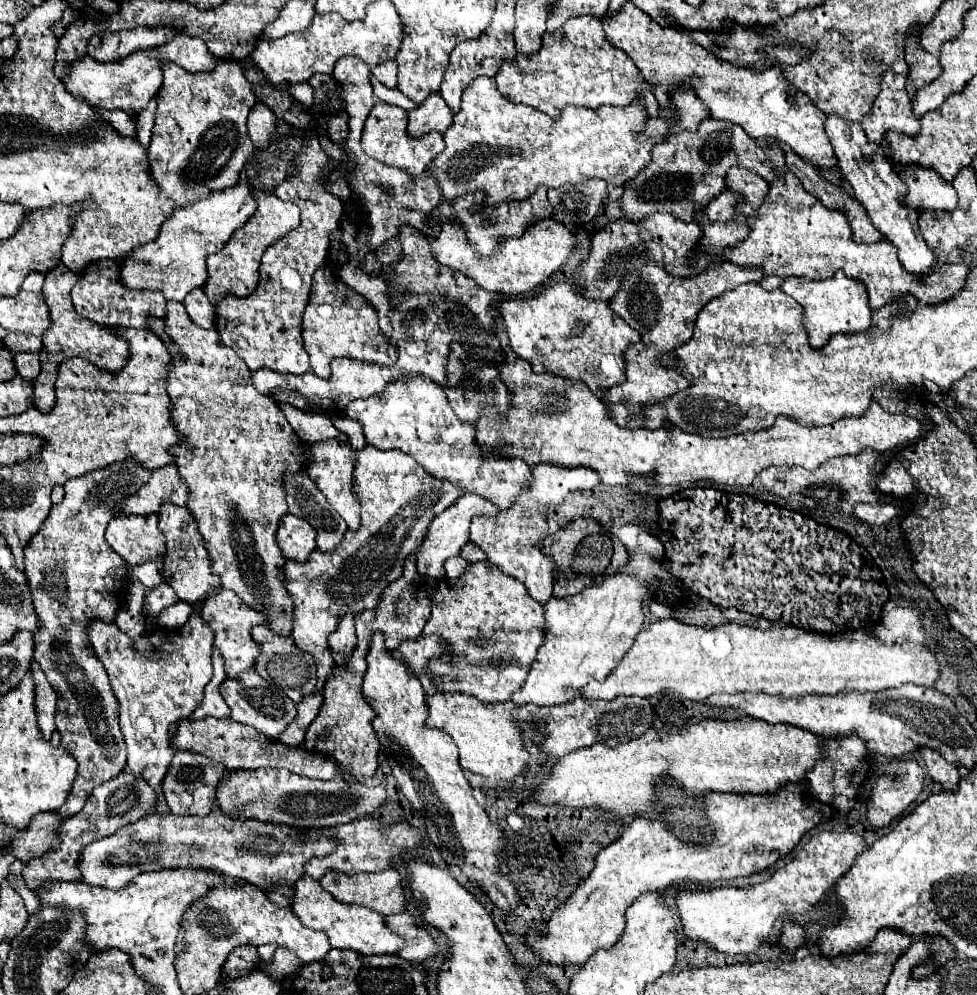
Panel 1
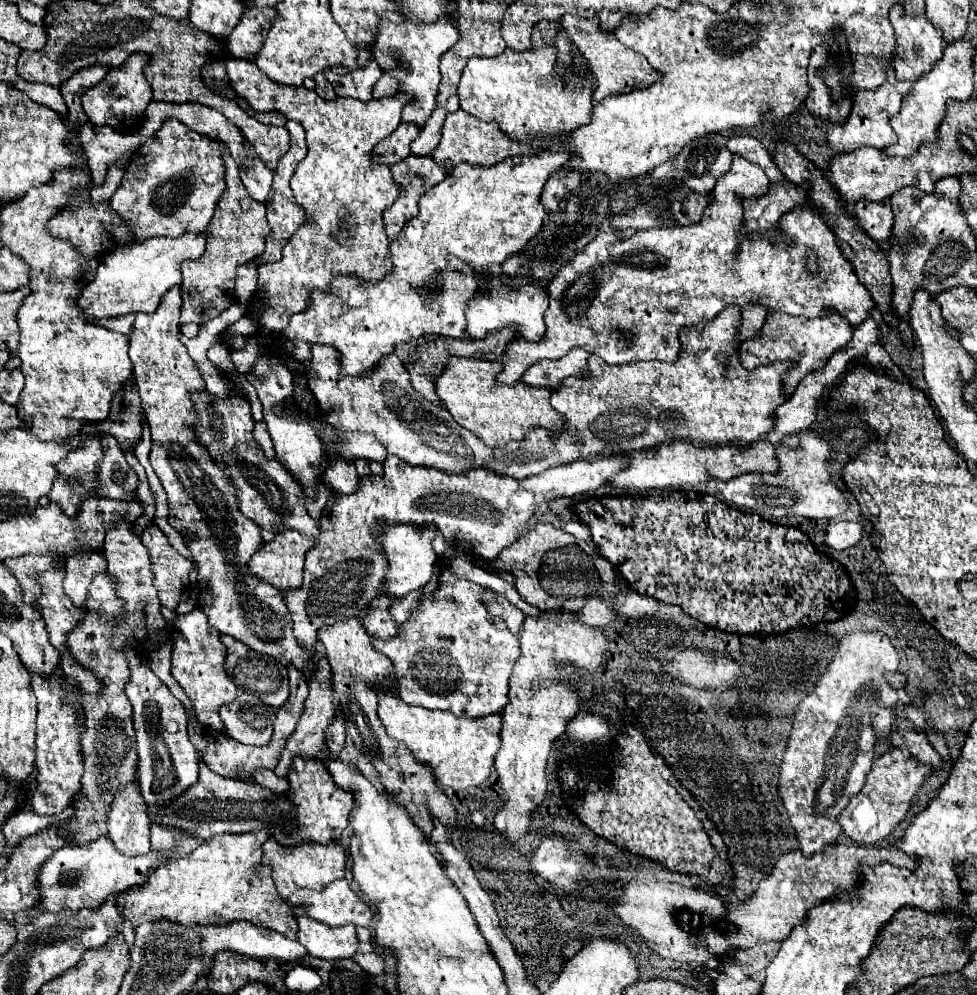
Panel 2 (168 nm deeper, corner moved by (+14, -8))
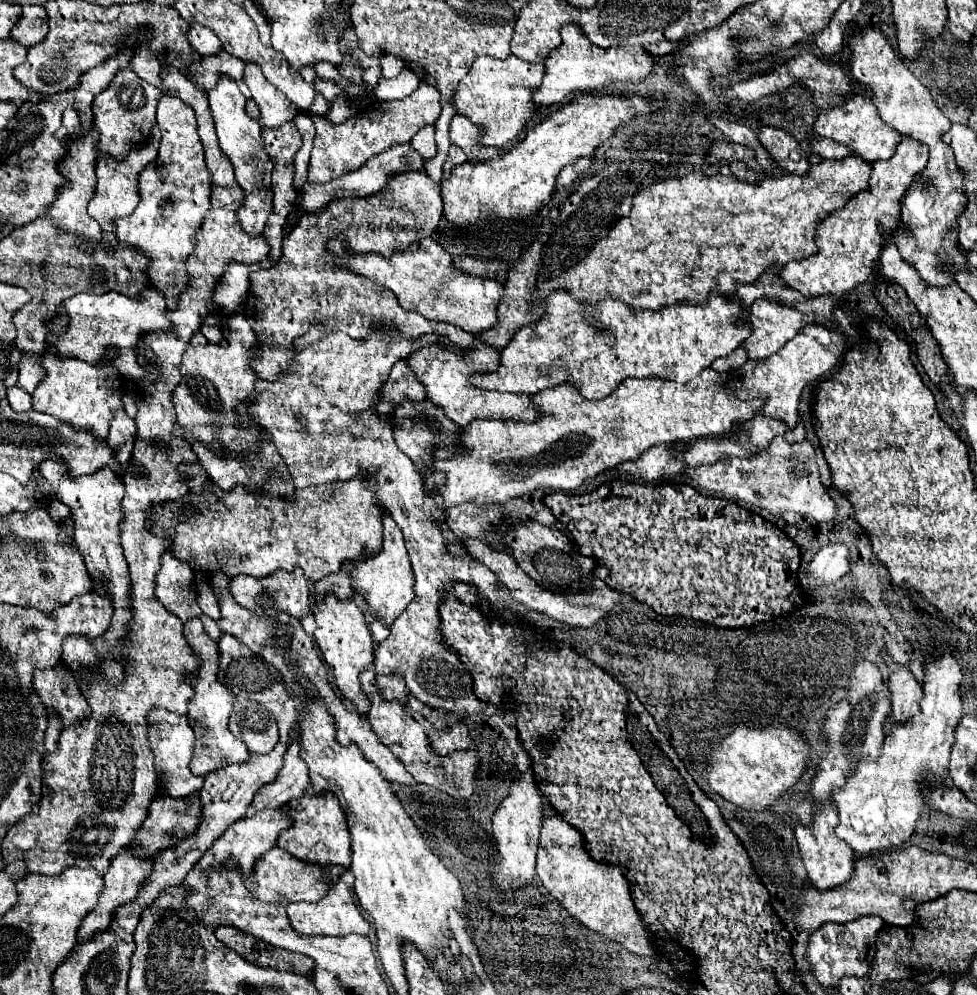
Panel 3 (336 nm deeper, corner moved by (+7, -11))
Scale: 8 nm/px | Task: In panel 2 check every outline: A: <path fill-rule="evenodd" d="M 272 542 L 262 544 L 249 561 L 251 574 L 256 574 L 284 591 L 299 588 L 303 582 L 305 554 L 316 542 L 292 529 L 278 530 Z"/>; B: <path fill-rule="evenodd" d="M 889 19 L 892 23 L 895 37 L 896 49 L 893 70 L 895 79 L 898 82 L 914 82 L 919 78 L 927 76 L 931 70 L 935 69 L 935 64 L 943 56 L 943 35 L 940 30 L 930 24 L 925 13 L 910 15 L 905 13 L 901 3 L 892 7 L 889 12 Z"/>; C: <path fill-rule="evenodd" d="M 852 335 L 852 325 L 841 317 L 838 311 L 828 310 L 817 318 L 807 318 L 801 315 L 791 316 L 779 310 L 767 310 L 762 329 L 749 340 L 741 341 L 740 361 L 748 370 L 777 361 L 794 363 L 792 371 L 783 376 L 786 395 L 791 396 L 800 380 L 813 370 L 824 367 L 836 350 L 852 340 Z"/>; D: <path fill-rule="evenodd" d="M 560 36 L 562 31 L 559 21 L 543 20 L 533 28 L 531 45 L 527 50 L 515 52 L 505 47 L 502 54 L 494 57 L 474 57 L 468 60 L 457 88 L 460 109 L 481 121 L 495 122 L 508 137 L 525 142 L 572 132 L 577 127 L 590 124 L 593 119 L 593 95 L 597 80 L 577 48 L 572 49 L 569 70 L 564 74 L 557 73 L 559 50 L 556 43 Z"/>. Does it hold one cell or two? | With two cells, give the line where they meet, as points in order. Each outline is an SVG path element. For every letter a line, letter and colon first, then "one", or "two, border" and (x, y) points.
A: one
B: one
C: one
D: one

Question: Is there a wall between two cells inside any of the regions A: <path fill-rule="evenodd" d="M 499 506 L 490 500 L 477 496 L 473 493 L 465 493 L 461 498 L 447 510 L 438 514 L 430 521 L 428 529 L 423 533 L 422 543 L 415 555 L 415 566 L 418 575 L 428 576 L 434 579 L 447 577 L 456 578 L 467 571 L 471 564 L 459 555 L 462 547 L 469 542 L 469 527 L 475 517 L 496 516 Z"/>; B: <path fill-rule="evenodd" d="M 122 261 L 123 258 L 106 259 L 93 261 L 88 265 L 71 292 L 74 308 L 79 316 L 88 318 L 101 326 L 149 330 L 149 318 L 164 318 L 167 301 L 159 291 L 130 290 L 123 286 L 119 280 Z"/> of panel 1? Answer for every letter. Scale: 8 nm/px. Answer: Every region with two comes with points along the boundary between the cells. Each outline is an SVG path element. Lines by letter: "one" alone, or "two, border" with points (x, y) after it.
A: two, border (458, 555), (451, 556), (444, 563), (445, 576)
B: one

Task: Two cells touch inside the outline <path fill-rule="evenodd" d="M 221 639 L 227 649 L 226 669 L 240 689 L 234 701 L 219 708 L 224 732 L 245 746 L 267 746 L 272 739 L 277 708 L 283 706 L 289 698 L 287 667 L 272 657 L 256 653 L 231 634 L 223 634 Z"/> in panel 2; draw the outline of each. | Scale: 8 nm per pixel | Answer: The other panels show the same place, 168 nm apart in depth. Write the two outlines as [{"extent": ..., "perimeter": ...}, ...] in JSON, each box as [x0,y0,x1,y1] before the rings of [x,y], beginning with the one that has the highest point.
[{"extent":[221,634,290,709],"perimeter":[[[223,634],[221,639],[227,649],[226,669],[233,681],[238,684],[240,692],[256,694],[261,702],[264,702],[267,706],[275,707],[275,709],[283,706],[290,693],[287,667],[274,661],[272,657],[256,653],[231,634]]]},{"extent":[219,692,277,746],"perimeter":[[[240,692],[234,701],[219,708],[219,715],[225,727],[225,734],[245,746],[267,746],[272,739],[277,709],[267,706],[256,694]]]}]

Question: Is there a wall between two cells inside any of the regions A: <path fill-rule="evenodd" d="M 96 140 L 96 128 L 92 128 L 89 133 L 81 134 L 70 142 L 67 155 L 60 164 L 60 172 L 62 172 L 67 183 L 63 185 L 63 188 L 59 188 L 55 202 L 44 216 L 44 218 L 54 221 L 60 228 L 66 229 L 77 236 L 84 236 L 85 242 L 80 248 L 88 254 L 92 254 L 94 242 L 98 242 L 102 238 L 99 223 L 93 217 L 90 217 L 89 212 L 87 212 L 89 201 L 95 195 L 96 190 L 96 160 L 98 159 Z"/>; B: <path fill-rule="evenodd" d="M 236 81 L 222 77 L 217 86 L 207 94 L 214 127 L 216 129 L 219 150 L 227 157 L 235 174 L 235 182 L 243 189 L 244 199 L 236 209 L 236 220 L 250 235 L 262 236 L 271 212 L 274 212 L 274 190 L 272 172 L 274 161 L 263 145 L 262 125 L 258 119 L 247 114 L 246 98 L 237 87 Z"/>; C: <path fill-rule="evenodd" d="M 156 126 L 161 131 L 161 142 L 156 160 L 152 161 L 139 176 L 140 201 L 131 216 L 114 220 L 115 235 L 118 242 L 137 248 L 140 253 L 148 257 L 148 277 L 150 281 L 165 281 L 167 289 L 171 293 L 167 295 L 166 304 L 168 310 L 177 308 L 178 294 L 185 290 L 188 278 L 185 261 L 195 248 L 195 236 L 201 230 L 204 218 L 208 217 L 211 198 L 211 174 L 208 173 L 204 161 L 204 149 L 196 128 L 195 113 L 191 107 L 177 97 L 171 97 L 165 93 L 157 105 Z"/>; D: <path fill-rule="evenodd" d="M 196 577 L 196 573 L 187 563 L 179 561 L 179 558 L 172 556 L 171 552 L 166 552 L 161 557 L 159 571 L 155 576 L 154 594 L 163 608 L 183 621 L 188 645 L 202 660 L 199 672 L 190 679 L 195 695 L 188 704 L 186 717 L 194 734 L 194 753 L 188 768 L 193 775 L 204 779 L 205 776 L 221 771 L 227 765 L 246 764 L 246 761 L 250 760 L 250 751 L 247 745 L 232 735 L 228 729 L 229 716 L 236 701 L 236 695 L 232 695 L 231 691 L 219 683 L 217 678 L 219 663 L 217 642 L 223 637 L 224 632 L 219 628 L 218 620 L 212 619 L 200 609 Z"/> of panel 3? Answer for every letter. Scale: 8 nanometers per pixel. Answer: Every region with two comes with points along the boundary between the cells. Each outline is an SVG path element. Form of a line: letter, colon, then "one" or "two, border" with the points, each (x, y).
A: one
B: one
C: one
D: two, border (183, 623), (189, 619), (197, 619), (201, 623), (203, 631), (216, 642)

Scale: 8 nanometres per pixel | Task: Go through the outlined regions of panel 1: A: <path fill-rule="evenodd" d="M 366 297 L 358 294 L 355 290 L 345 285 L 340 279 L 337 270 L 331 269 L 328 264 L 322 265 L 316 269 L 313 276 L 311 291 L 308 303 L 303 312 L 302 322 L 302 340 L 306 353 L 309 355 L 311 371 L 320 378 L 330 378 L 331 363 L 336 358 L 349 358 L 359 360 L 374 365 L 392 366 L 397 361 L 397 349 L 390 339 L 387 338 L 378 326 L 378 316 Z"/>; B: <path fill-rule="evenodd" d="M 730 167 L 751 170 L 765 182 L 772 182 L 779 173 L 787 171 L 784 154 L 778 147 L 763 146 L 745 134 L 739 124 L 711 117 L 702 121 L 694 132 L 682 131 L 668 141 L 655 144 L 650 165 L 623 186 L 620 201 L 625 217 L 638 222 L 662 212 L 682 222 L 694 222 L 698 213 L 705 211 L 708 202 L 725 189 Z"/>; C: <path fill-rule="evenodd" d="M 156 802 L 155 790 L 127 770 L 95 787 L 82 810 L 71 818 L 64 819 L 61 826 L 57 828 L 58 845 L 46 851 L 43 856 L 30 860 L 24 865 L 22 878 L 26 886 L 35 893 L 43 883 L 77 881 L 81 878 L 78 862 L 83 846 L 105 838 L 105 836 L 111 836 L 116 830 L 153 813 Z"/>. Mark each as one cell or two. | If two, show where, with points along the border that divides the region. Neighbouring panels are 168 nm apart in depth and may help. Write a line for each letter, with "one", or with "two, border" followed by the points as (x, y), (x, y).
A: one
B: one
C: one

